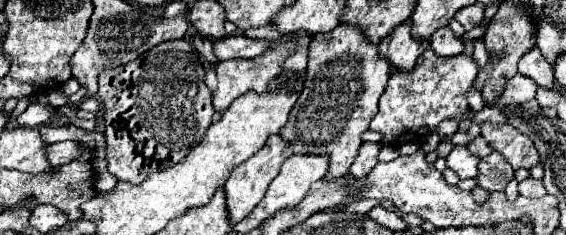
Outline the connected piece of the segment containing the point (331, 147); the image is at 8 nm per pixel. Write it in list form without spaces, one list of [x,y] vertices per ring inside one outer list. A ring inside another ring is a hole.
[[[337,26],[331,32],[315,34],[309,48],[305,88],[281,130],[295,154],[329,154],[331,166],[325,180],[335,180],[349,172],[361,134],[377,114],[377,102],[387,86],[391,66],[377,54],[377,46],[365,42],[357,26]]]

